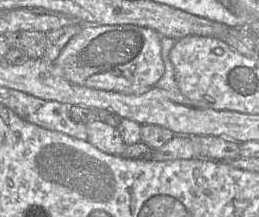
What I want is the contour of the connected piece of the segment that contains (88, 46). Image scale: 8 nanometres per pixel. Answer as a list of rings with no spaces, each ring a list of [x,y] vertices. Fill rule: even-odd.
[[[84,25],[54,63],[73,84],[140,95],[156,87],[164,74],[161,38],[155,30],[135,25]]]

